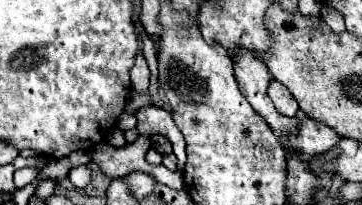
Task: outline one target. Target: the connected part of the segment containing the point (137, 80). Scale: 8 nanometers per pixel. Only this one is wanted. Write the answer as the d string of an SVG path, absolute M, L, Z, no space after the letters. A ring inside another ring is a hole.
M137 52L135 56L135 66L131 68L131 84L135 92L145 94L149 88L149 68L147 68L147 60L143 56L143 52Z

